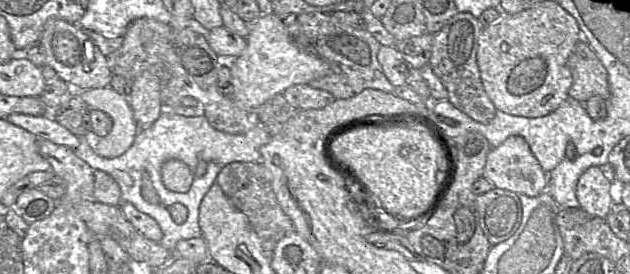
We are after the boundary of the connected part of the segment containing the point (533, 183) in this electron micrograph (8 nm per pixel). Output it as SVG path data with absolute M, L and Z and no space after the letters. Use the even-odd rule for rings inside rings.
M509 136L499 146L489 151L482 176L490 180L496 188L530 197L535 197L547 189L547 173L544 172L528 143L521 136Z

